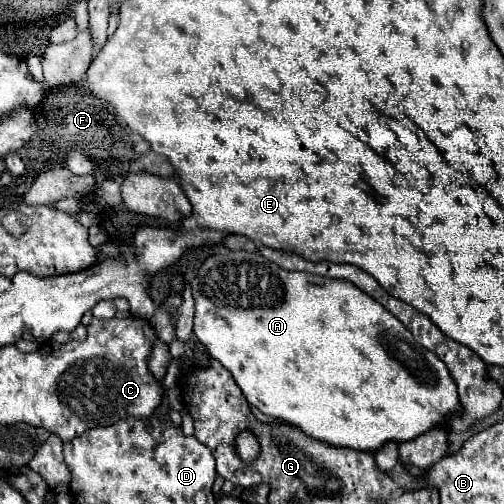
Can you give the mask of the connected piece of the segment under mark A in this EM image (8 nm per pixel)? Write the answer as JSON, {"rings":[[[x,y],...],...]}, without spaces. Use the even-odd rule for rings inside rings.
{"rings":[[[229,251],[229,253],[219,253],[211,255],[203,261],[199,267],[195,279],[191,281],[191,291],[195,299],[195,337],[207,347],[207,351],[223,363],[225,369],[231,371],[235,383],[241,387],[245,399],[257,407],[261,413],[275,417],[275,419],[285,419],[291,425],[297,425],[303,429],[313,439],[325,441],[335,447],[351,447],[359,451],[379,451],[385,443],[395,441],[411,441],[421,433],[427,433],[429,429],[441,427],[447,423],[451,415],[461,415],[461,403],[459,403],[459,393],[457,385],[449,373],[445,371],[443,361],[425,349],[423,345],[415,345],[413,353],[413,335],[411,331],[397,321],[383,305],[379,305],[373,297],[357,289],[353,283],[343,281],[343,279],[329,279],[329,277],[315,277],[311,273],[299,273],[299,271],[285,271],[279,269],[279,265],[271,265],[261,253],[249,253],[249,251]]]}

